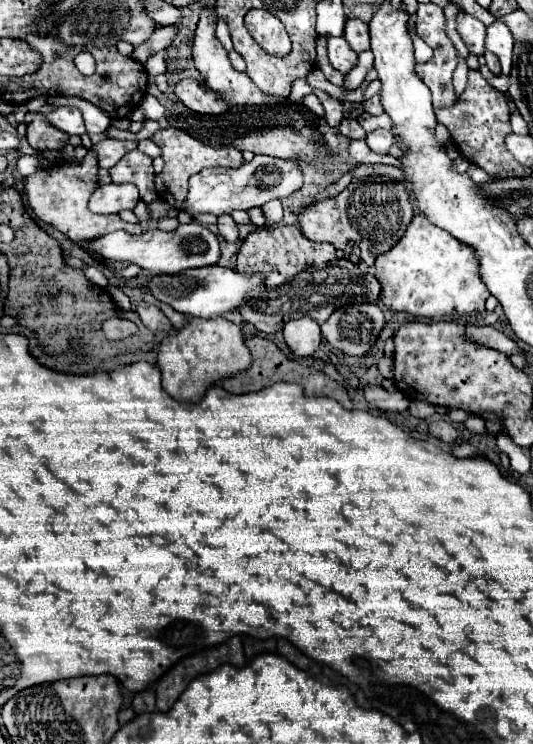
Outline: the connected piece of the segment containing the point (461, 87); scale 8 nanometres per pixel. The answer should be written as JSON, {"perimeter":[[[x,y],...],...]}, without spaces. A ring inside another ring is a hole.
{"perimeter":[[[459,57],[459,65],[457,65],[455,75],[453,75],[453,87],[455,87],[455,91],[457,91],[457,97],[459,97],[459,95],[461,95],[465,90],[465,83],[467,83],[467,71],[469,71],[469,67],[467,67],[465,59],[463,59],[463,57]]]}

